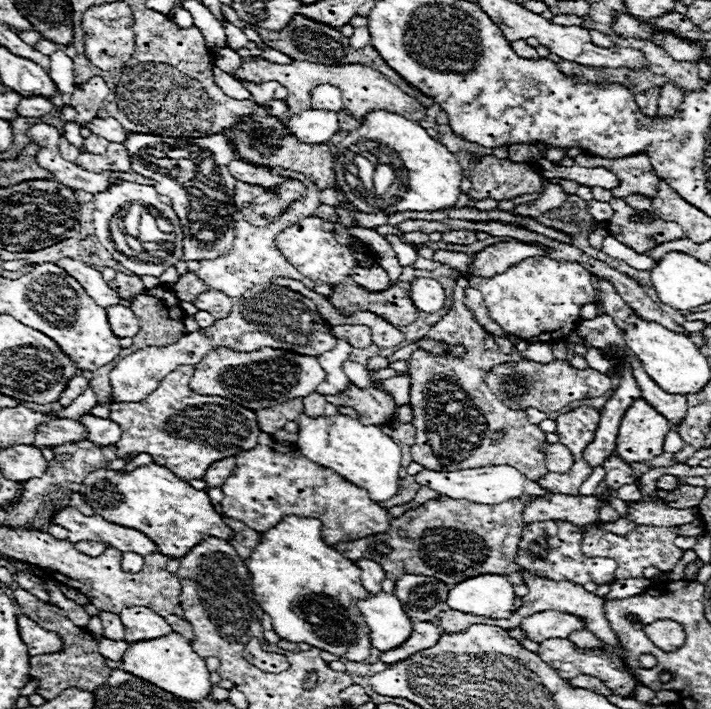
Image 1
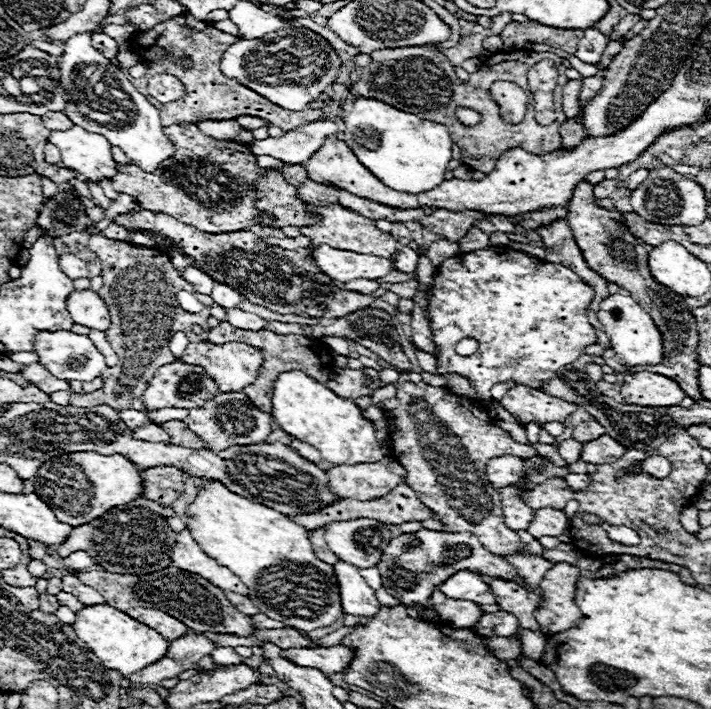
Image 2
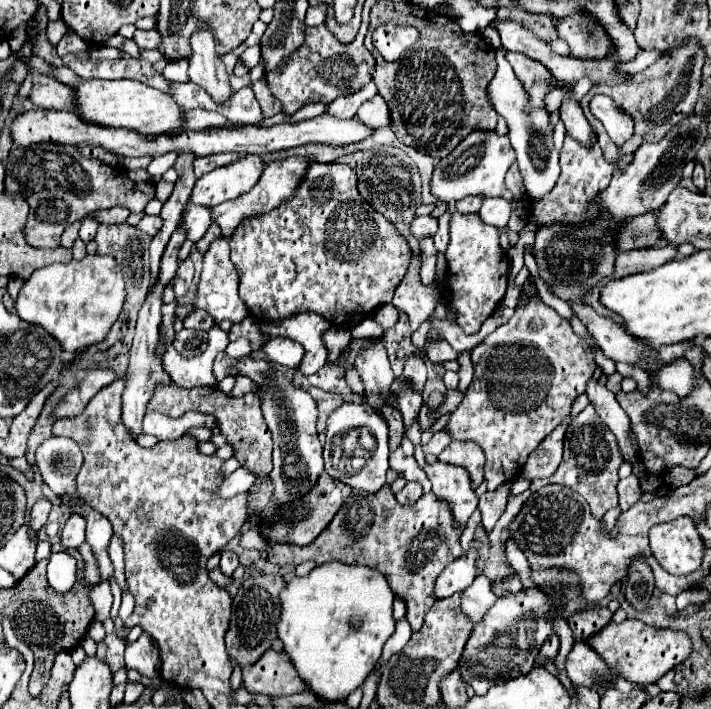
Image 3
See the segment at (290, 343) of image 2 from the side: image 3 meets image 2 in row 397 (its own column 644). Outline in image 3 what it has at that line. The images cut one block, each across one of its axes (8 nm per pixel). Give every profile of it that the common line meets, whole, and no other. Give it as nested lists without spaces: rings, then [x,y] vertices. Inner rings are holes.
[[[666,244],[660,248],[650,248],[650,250],[640,248],[640,250],[620,252],[616,256],[616,270],[610,278],[620,280],[620,278],[636,274],[636,272],[648,272],[648,268],[658,268],[660,264],[674,260],[676,254],[678,254],[678,250],[672,244]]]

